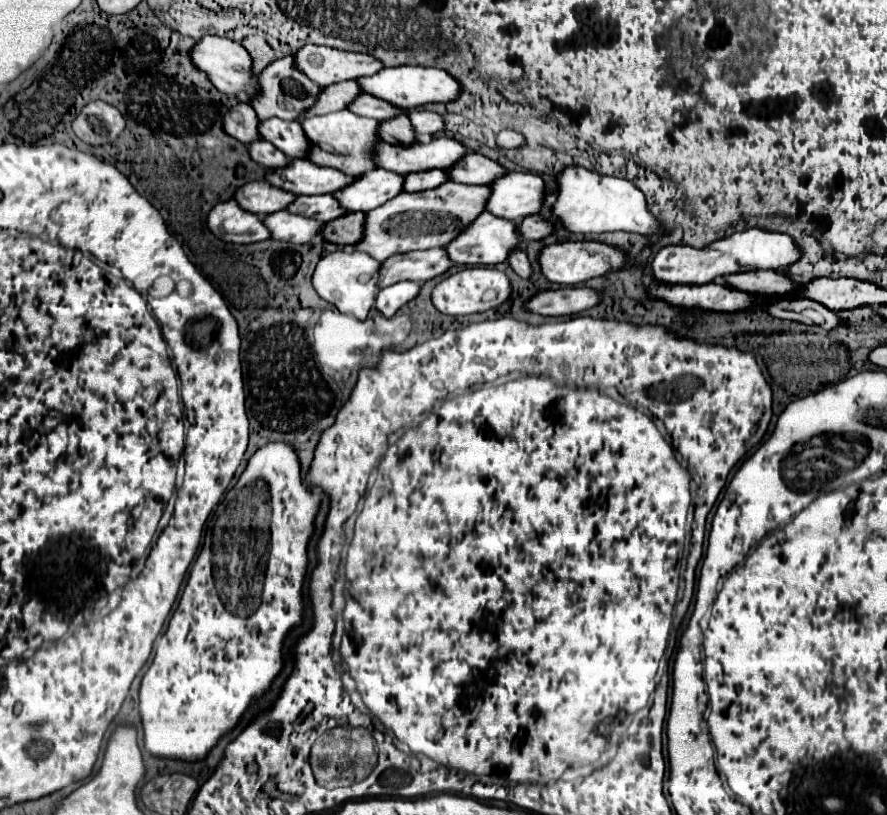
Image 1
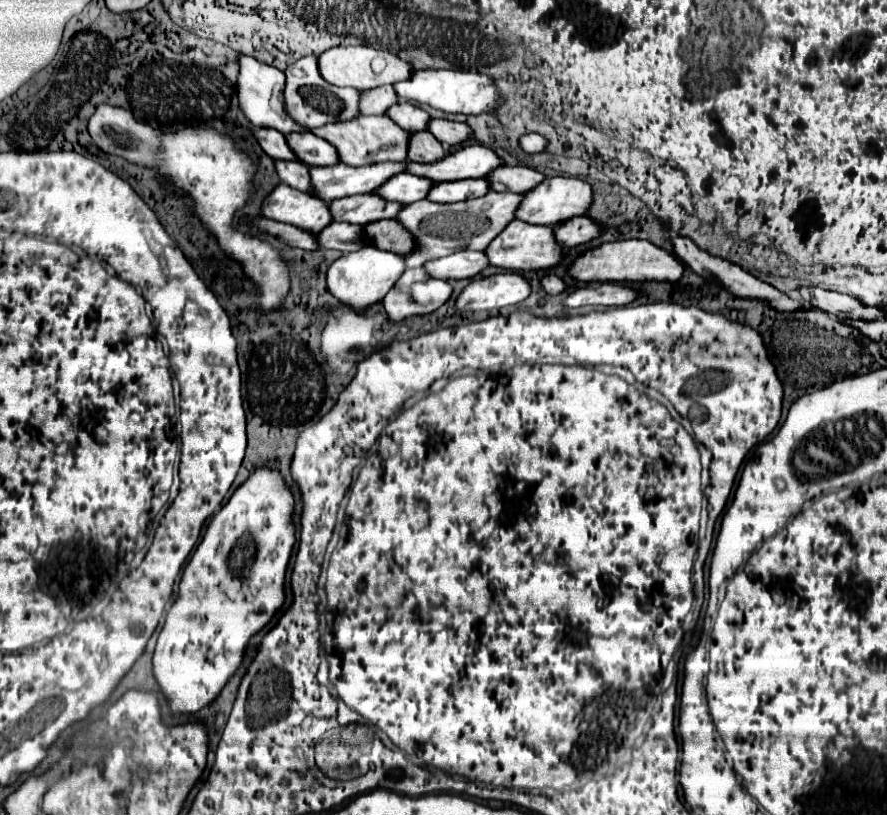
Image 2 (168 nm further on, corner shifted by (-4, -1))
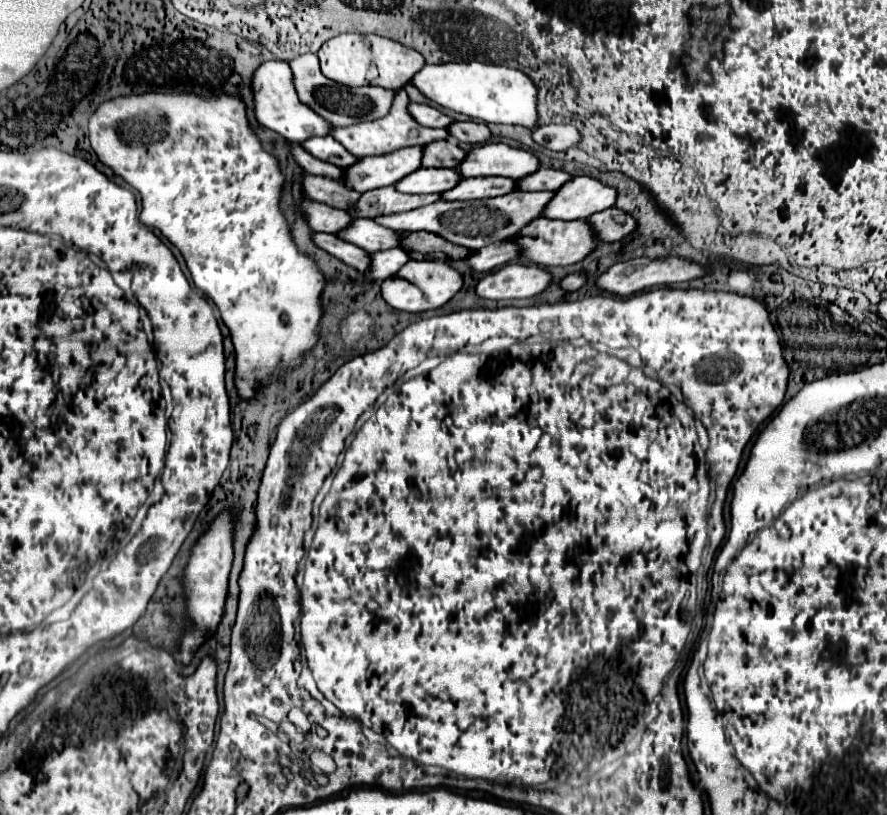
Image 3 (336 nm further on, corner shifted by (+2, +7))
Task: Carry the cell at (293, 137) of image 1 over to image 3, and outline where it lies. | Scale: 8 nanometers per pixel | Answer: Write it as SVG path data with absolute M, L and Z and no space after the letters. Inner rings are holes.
M333 137L329 139L309 139L309 143L303 143L303 149L309 151L313 157L333 163L341 169L351 167L353 163L357 163L359 159L355 155L351 155L341 143L337 143Z

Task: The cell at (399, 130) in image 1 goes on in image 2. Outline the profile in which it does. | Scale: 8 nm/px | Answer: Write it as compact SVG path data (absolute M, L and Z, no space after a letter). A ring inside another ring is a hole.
M429 131L411 133L411 137L409 137L409 151L407 151L407 159L409 161L433 163L435 159L441 159L443 155L445 155L443 145Z

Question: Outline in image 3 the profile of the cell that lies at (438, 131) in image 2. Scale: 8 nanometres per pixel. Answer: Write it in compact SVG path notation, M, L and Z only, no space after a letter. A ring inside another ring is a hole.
M457 121L453 123L453 127L449 127L449 133L459 139L461 143L473 143L473 145L481 145L487 143L491 139L491 129L485 123L475 123L475 121Z

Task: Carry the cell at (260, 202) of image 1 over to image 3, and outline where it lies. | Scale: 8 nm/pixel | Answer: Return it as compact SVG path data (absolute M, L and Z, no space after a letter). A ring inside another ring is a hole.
M303 201L303 211L305 217L311 225L313 231L317 233L331 233L337 235L339 231L347 229L353 223L353 217L347 211L339 211L339 209L329 209L323 203L317 201Z

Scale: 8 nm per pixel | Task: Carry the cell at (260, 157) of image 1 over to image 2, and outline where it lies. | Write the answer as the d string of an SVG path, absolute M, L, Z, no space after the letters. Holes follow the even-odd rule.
M277 159L275 161L275 169L281 177L283 183L299 189L299 191L305 191L305 193L311 193L311 183L309 183L309 167L299 163L299 161L283 161L283 159Z

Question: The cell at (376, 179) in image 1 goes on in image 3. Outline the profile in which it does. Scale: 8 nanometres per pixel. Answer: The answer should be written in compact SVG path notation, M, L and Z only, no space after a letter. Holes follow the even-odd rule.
M419 167L413 175L401 179L401 183L397 183L397 191L401 193L445 193L449 189L453 189L459 181L461 181L461 173L457 169L425 169Z

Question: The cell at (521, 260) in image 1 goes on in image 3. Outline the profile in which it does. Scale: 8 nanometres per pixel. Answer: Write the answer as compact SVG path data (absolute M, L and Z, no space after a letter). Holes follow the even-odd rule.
M573 273L561 281L561 287L565 291L577 291L583 287L583 283L587 283L587 273Z

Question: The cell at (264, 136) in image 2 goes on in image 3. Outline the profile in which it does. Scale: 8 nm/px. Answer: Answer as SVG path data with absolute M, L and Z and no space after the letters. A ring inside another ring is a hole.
M291 145L291 151L293 151L293 157L295 161L311 175L321 175L321 177L329 177L329 179L335 179L335 181L341 181L345 177L345 171L341 167L335 167L335 165L329 165L321 159L315 159L311 153L307 153L303 147L299 145Z

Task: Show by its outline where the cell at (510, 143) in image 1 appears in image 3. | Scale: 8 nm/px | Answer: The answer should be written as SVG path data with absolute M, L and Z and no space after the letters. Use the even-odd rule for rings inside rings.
M541 125L537 131L533 131L533 141L551 149L551 151L565 151L569 147L575 147L581 141L581 133L575 125Z

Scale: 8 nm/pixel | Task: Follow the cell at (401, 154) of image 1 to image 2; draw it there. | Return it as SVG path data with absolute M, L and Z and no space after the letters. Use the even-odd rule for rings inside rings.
M463 145L435 163L405 161L405 171L427 177L431 181L457 181L457 179L479 179L487 171L503 165L503 161L485 145Z

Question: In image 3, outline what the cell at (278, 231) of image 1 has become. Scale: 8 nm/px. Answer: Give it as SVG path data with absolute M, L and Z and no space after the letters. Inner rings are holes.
M355 219L353 227L349 227L349 231L341 231L339 237L363 247L369 253L401 247L401 239L403 239L401 233L385 229L377 225L373 219Z

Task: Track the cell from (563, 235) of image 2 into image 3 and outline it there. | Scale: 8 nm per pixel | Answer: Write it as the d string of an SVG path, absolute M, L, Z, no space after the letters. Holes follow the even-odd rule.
M617 207L591 215L587 221L593 223L593 227L597 227L597 235L601 235L601 239L607 243L621 241L621 239L633 235L633 231L637 229L637 221L629 213L625 213Z

